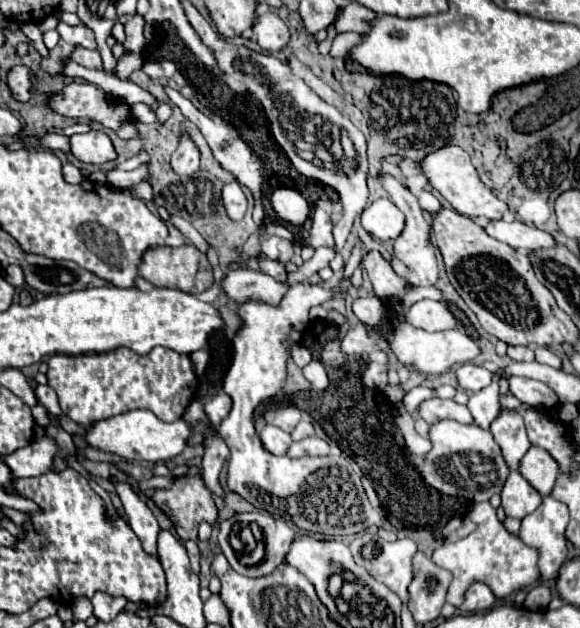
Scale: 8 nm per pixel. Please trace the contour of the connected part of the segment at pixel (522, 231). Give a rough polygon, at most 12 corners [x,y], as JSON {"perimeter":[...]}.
{"perimeter":[[487,221],[485,231],[519,251],[555,245],[519,221]]}

